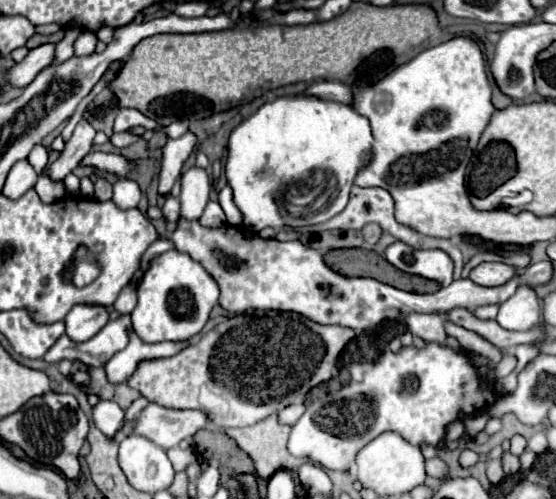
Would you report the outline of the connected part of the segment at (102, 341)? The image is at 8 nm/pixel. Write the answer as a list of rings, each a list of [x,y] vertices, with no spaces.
[[[120,315],[114,321],[108,321],[102,331],[98,331],[92,339],[84,343],[76,343],[62,335],[44,355],[46,361],[58,363],[62,359],[70,361],[80,361],[86,367],[104,367],[104,361],[124,349],[128,343],[128,333],[132,331],[130,327],[130,315]]]

